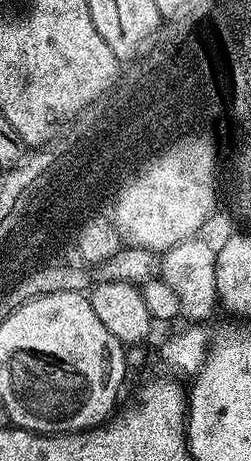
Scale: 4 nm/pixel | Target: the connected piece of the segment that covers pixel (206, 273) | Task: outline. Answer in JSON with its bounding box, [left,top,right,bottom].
[160,213,234,321]

